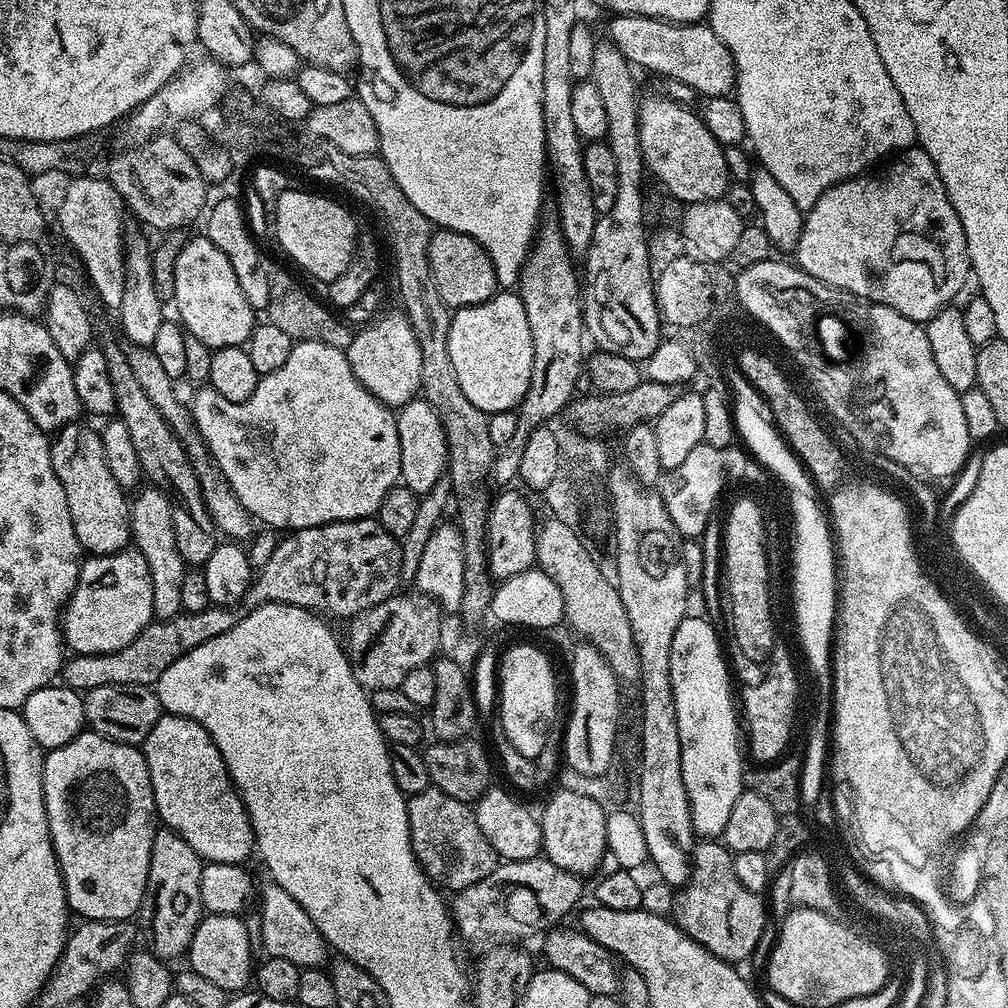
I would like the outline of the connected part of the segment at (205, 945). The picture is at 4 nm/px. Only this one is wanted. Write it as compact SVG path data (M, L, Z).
M208 914L201 919L194 930L194 936L186 953L187 967L214 982L228 994L236 994L249 987L254 976L252 960L252 940L248 928L240 921L239 915L217 916Z

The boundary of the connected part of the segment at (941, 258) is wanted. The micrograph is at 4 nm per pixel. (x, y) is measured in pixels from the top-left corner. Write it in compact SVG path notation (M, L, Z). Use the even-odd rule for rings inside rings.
M913 146L905 148L892 162L893 164L889 168L881 167L879 169L881 172L877 176L861 174L852 180L843 180L840 184L836 184L830 190L822 193L818 202L814 202L814 206L807 209L802 234L794 249L794 263L796 267L813 276L818 282L828 284L831 288L837 288L839 292L845 292L849 297L861 296L868 304L890 306L890 310L898 310L898 314L902 314L906 318L927 322L934 318L934 314L949 307L955 301L952 299L963 290L964 283L967 280L969 283L968 243L966 242L966 234L962 230L962 222L946 194L946 186L942 186L942 178L938 178L938 170L934 170L934 162L930 162L930 154L923 152L919 146Z

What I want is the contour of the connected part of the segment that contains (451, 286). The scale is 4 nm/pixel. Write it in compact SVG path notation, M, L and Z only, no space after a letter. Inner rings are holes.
M449 228L433 231L428 247L428 261L430 274L434 274L434 286L438 286L438 294L442 294L442 302L446 302L449 309L481 304L498 291L494 262L485 248L472 236Z

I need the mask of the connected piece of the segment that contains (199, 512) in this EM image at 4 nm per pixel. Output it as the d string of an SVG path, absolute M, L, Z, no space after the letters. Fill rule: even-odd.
M106 340L100 344L103 357L106 358L106 374L110 378L110 386L116 399L115 415L126 422L126 430L130 430L130 439L134 442L134 450L138 453L141 473L148 476L153 485L167 495L172 504L172 522L174 524L174 542L178 546L178 554L182 554L185 565L202 566L210 558L210 554L218 543L216 523L210 518L204 499L198 486L198 478L188 459L188 452L180 439L170 430L166 418L154 410L154 402L146 398L146 390L142 390L130 362L126 362L123 345L114 340Z

